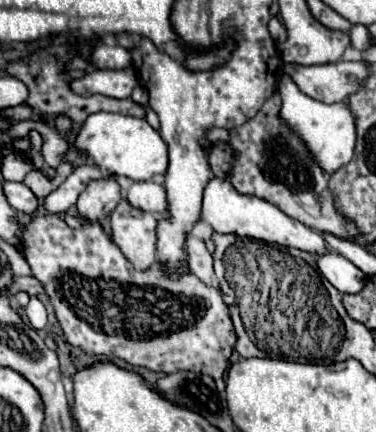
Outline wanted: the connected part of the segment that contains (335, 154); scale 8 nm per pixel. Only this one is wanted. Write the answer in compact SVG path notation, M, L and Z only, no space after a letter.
M283 74L279 78L277 90L281 92L283 98L283 108L281 108L281 118L287 120L287 124L305 140L307 148L311 150L313 158L317 164L327 172L333 174L337 168L347 164L353 158L355 150L355 114L351 112L349 104L335 102L335 104L323 104L315 98L309 98L303 94L297 84L291 80L291 76Z

